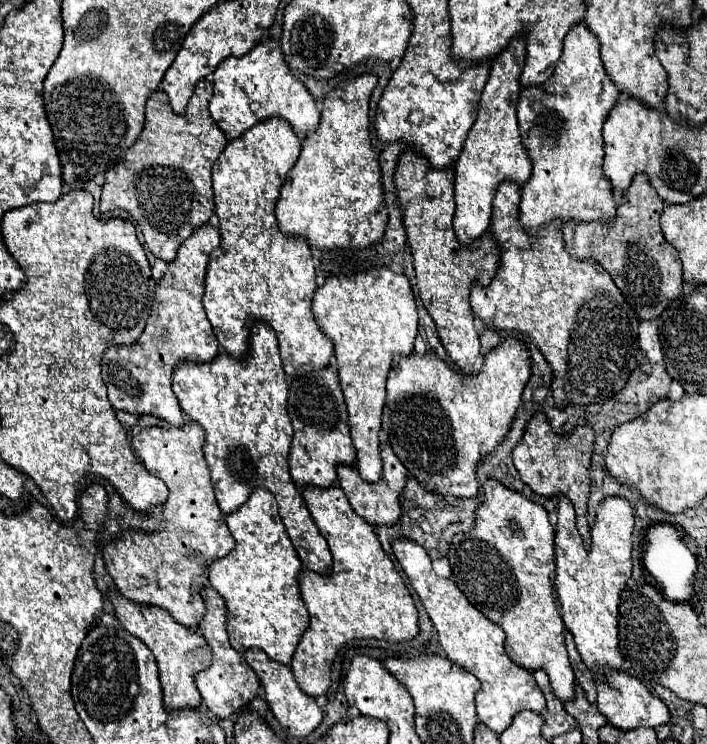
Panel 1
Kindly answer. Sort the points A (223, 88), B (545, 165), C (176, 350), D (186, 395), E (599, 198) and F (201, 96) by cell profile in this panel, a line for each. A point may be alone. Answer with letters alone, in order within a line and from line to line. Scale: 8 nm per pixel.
A
B E
C
D
F

